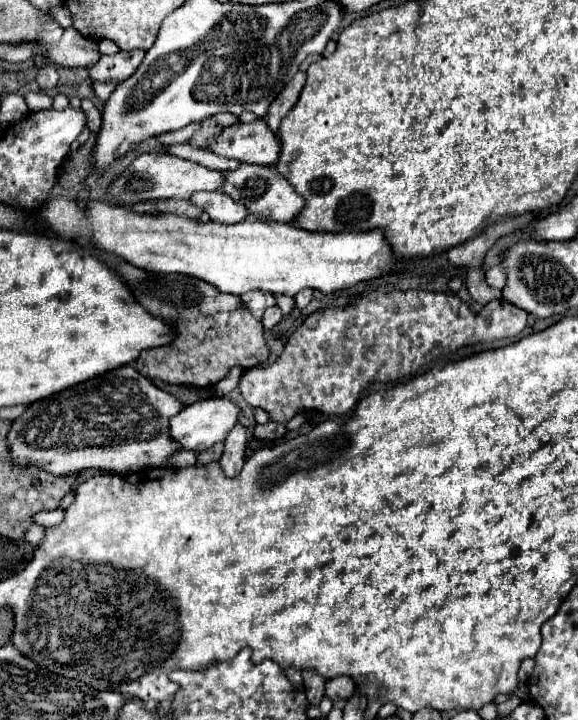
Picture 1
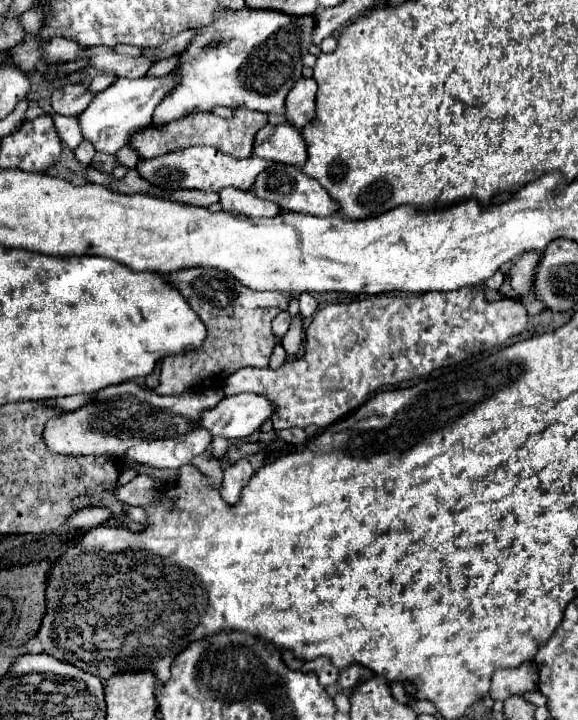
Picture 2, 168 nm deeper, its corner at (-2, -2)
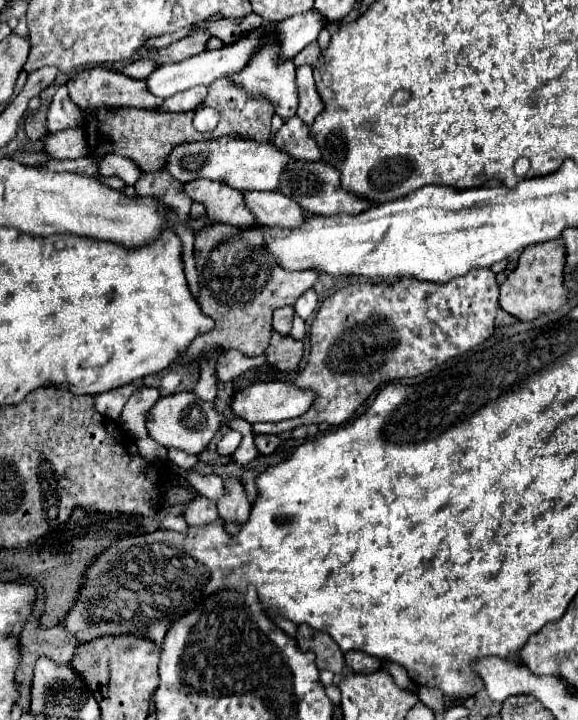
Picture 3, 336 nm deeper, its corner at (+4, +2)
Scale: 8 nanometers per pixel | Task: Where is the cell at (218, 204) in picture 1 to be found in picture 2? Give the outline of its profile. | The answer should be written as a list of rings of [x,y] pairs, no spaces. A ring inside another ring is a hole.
[[[232,187],[220,191],[220,205],[224,211],[244,213],[248,217],[276,217],[280,213],[280,205],[264,201],[256,197],[252,191]]]

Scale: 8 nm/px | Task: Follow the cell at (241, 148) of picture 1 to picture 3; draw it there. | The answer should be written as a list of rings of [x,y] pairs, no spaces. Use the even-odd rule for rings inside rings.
[[[290,117],[282,123],[282,127],[272,139],[272,145],[286,151],[292,159],[302,159],[302,161],[320,159],[320,149],[308,135],[308,125],[298,117]]]

